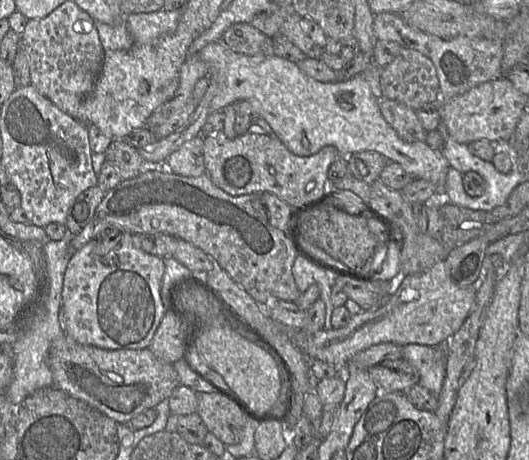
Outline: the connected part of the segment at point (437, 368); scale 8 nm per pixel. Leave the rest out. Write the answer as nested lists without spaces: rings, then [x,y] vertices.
[[[408,344],[402,347],[402,358],[419,373],[419,384],[439,396],[446,375],[447,344],[435,349],[431,346]]]

